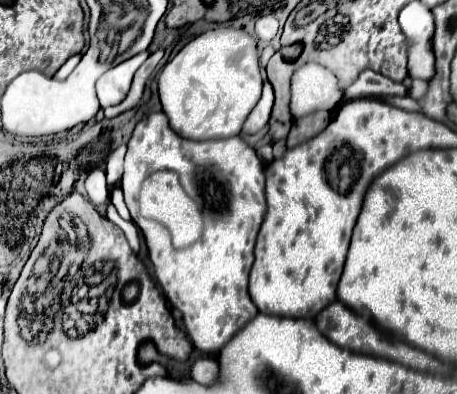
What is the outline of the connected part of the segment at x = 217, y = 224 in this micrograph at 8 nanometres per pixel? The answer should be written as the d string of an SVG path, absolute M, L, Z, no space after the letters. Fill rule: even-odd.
M152 112L136 124L134 134L128 142L122 190L124 190L124 202L130 210L132 222L144 234L156 278L158 278L168 302L172 304L172 308L178 308L184 316L184 326L186 326L188 338L200 352L216 356L226 346L226 342L238 330L242 330L252 320L252 316L258 314L258 308L254 306L254 302L248 296L248 274L250 274L250 268L254 262L252 250L254 250L256 234L262 224L262 216L266 212L264 166L262 166L260 158L240 136L230 136L230 138L220 138L220 140L202 140L202 142L186 140L170 128L164 112ZM156 170L176 170L180 174L180 182L182 182L186 194L194 202L198 202L198 206L202 208L204 234L190 248L176 250L172 246L168 230L164 226L160 226L158 222L148 222L148 218L144 218L140 214L140 190L142 190L144 178Z

